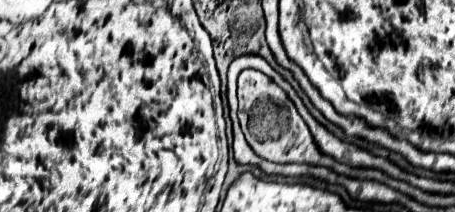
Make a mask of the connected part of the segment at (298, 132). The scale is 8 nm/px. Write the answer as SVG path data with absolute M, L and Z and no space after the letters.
M248 68L238 76L238 118L240 118L240 126L242 126L242 132L246 136L246 142L264 160L270 160L276 164L290 164L290 162L318 164L318 166L330 168L332 172L338 172L344 176L376 180L391 188L392 182L396 180L374 168L352 168L350 166L346 168L344 164L338 164L330 156L320 154L314 140L312 140L312 134L310 134L306 122L300 118L294 104L270 78L266 78L258 70Z

